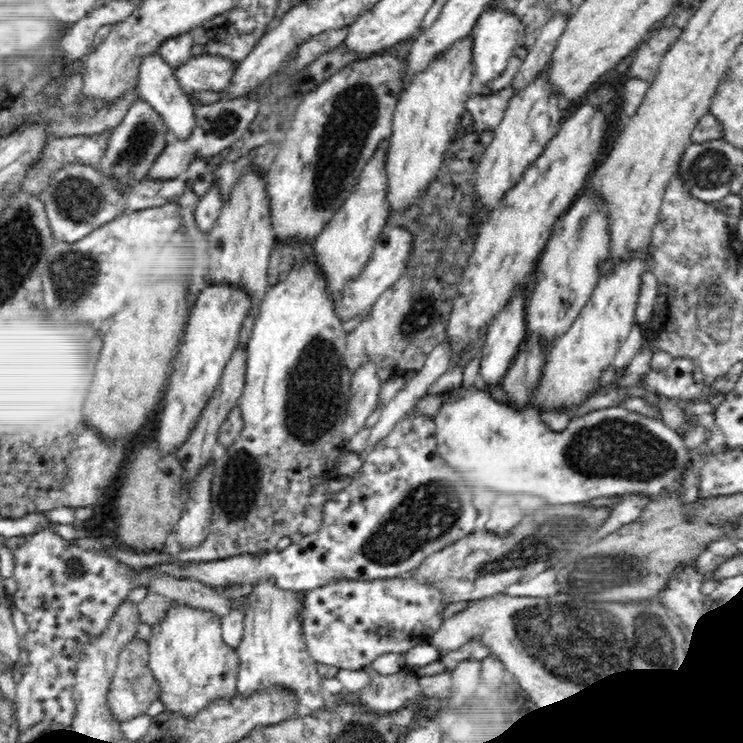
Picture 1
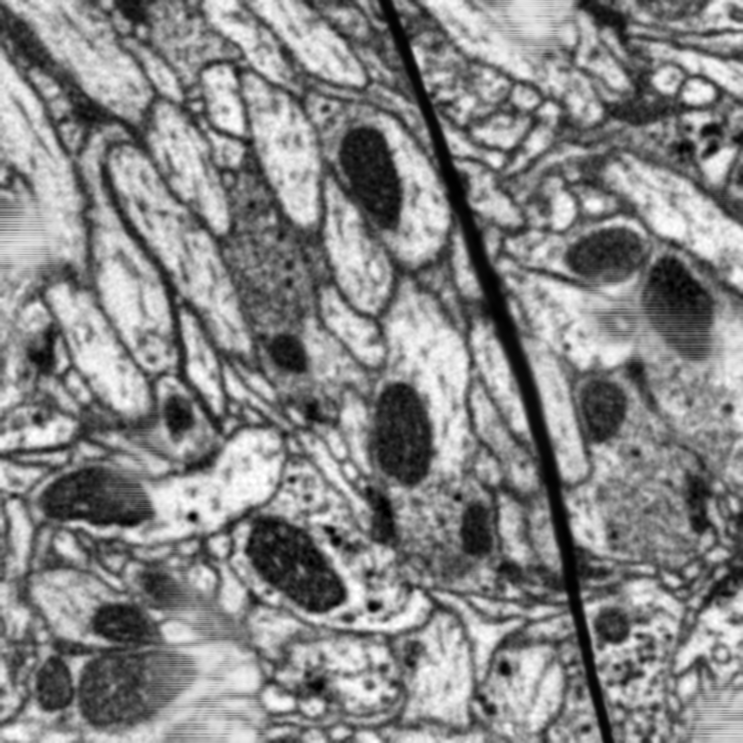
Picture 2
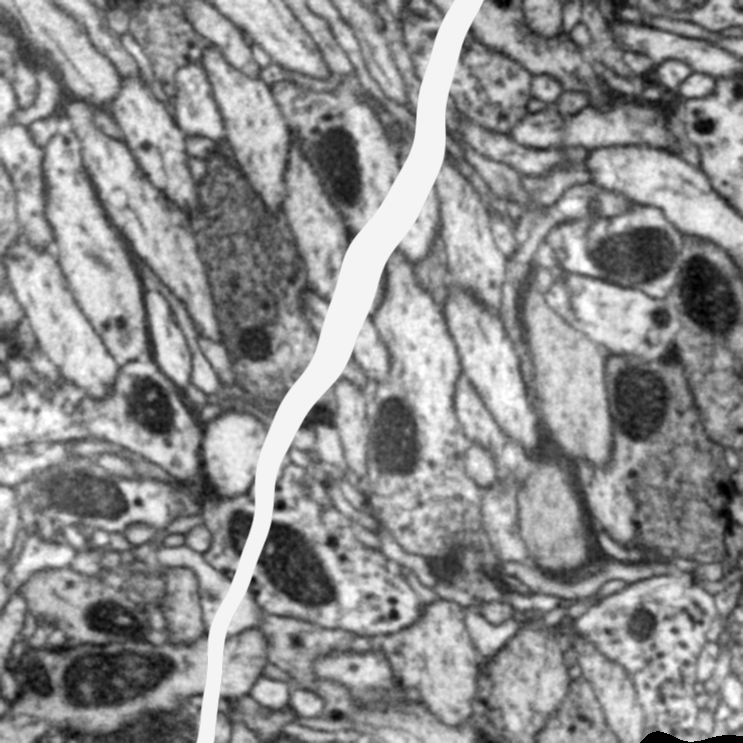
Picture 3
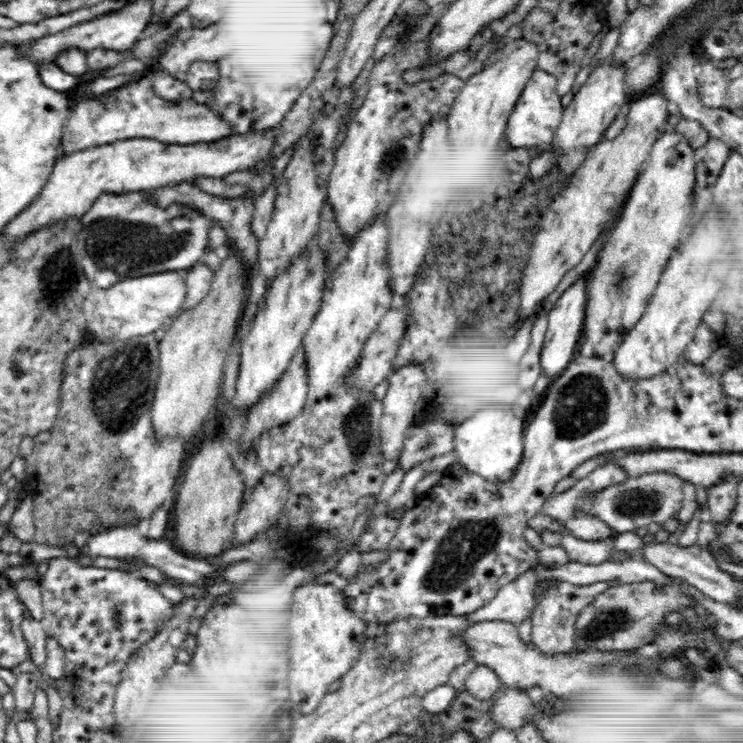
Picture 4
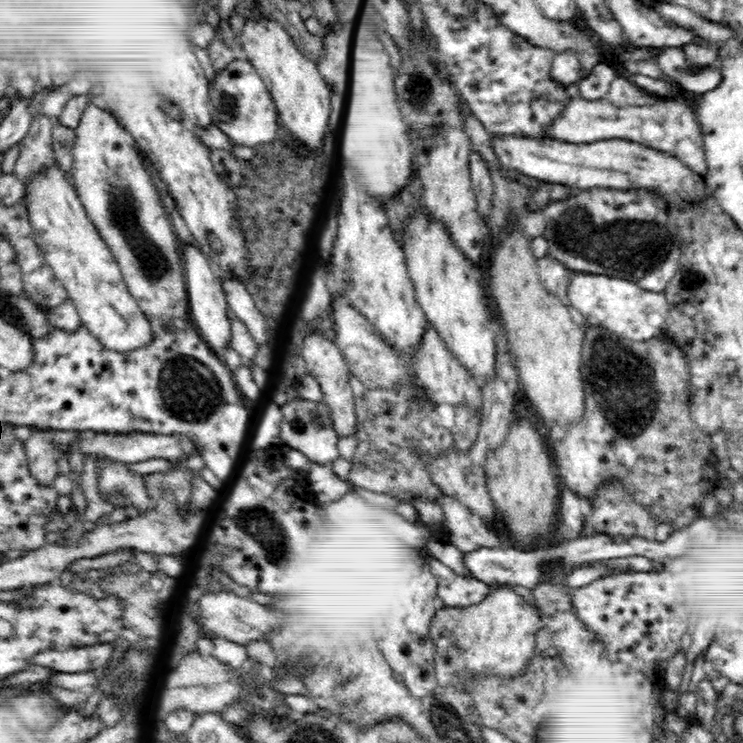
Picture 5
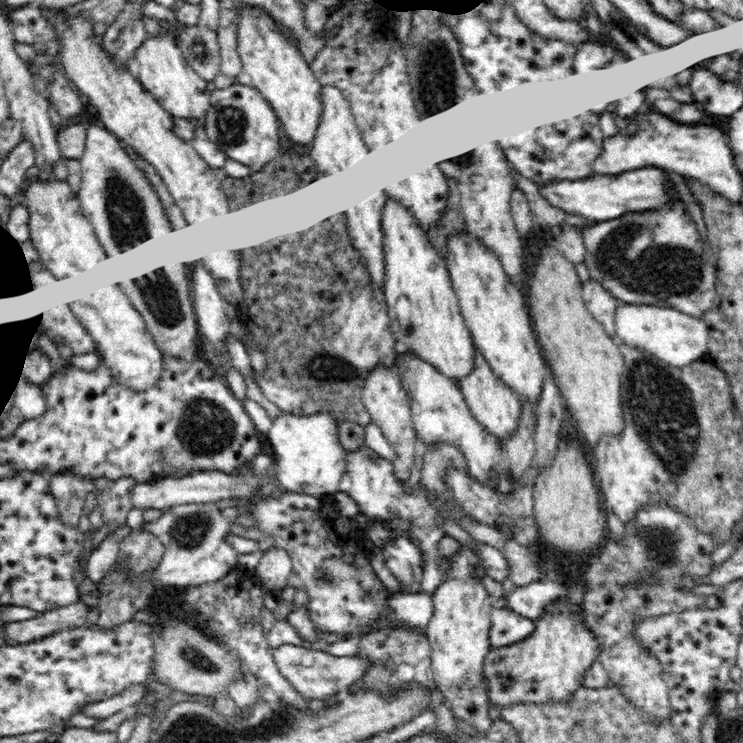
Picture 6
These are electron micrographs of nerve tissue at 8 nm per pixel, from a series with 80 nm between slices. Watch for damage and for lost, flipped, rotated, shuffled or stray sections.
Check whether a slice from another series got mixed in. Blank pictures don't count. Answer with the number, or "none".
none

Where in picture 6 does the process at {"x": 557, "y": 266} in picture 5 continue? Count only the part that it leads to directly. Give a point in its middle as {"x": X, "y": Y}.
{"x": 602, "y": 306}

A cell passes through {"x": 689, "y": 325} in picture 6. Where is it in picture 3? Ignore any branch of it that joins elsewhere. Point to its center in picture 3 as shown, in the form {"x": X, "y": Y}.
{"x": 630, "y": 323}

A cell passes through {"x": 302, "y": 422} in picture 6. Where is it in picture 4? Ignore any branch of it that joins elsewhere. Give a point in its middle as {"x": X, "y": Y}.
{"x": 489, "y": 444}

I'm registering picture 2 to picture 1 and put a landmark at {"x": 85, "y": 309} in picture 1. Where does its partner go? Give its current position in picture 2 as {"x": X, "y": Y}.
{"x": 596, "y": 370}

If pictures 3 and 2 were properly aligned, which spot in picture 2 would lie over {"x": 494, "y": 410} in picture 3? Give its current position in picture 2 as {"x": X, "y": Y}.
{"x": 504, "y": 399}

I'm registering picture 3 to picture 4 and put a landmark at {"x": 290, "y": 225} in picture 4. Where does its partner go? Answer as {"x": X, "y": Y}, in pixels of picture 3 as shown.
{"x": 470, "y": 232}

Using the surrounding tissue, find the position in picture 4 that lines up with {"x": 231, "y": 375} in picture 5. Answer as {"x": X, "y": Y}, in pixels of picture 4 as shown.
{"x": 544, "y": 383}

